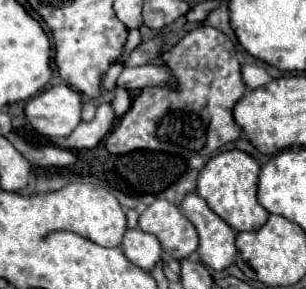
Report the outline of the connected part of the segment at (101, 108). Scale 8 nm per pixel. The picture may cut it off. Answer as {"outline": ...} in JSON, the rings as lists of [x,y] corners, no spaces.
{"outline":[[[104,102],[98,104],[92,122],[80,122],[78,128],[68,138],[48,138],[48,140],[62,148],[94,148],[108,134],[112,122],[114,122],[112,104]]]}

